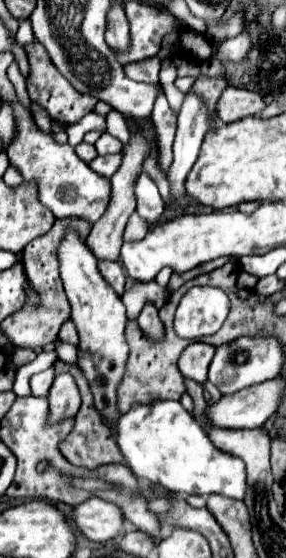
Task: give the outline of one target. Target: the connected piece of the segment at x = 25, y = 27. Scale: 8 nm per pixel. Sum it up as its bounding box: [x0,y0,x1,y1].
[16,21,34,47]

